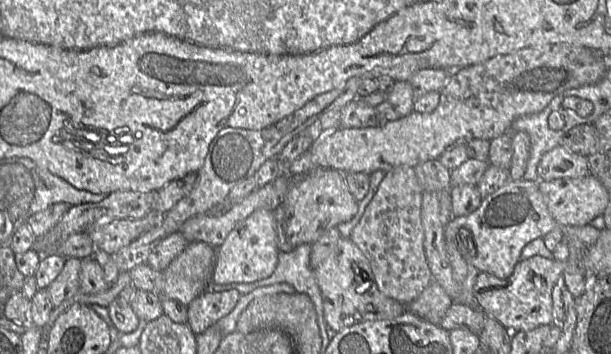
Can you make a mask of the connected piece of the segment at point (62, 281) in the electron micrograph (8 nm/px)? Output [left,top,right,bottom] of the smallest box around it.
[46,258,81,307]

